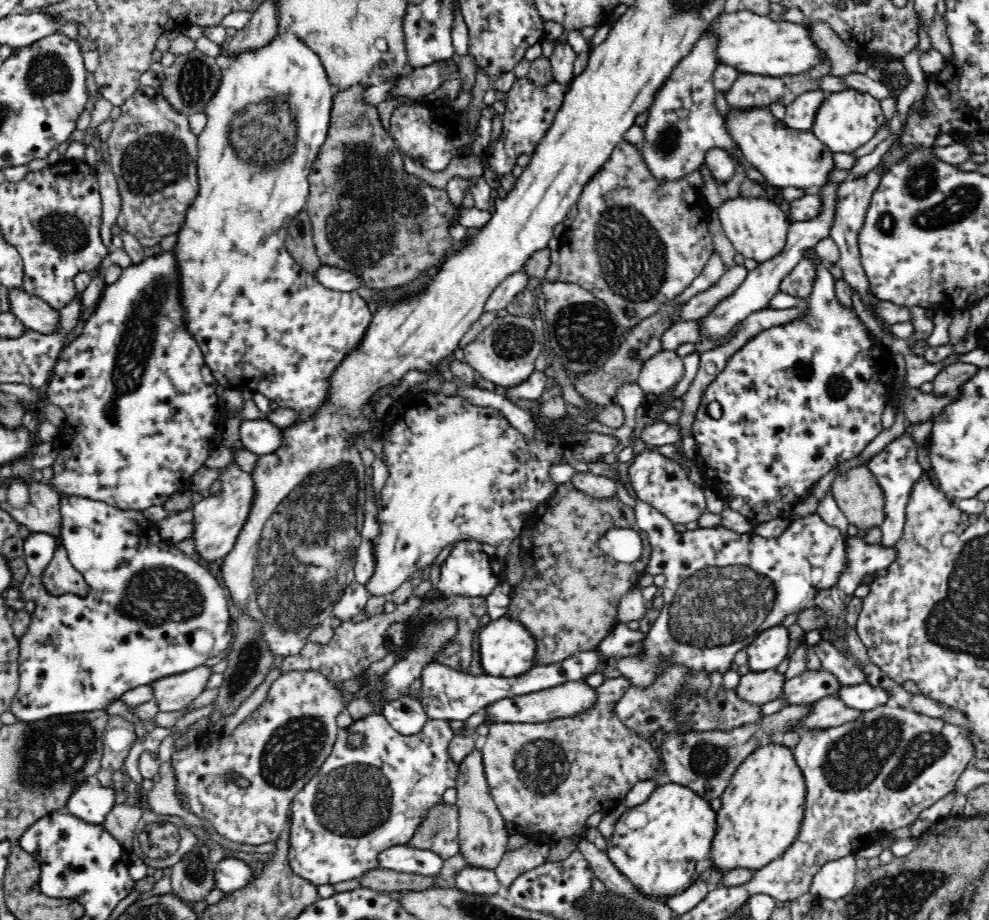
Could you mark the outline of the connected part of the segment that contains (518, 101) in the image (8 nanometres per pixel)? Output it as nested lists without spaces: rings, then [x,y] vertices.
[[[526,77],[516,79],[513,84],[506,104],[507,111],[501,116],[503,122],[501,138],[496,144],[488,146],[487,153],[483,157],[492,167],[492,171],[499,176],[512,173],[520,154],[531,155],[534,152],[538,140],[541,140],[544,132],[550,128],[554,116],[561,110],[562,102],[569,90],[567,86],[561,86],[556,81],[550,82],[550,86],[546,88],[535,88]]]

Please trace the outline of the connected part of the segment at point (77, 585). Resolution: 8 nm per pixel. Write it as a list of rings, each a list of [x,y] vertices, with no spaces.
[[[58,547],[52,560],[48,574],[43,580],[43,588],[52,596],[65,594],[83,595],[87,590],[83,577],[73,568],[73,564],[66,556],[66,550]]]

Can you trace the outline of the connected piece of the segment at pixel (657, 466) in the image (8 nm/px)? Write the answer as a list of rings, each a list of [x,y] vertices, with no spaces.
[[[645,450],[633,459],[634,462],[629,467],[629,477],[634,494],[659,510],[674,525],[686,525],[698,521],[700,516],[707,512],[703,489],[690,483],[686,474],[680,469],[680,465],[672,459],[660,455],[656,450]]]

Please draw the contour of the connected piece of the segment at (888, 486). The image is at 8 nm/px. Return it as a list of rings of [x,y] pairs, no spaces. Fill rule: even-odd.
[[[908,426],[904,428],[904,432],[900,436],[890,441],[865,464],[872,471],[872,475],[876,477],[885,496],[886,520],[884,520],[884,524],[881,526],[882,541],[880,542],[882,550],[895,548],[896,544],[900,542],[900,538],[904,534],[906,506],[908,498],[910,498],[910,490],[912,490],[914,482],[922,476],[924,471],[916,457],[918,446],[912,435],[907,431],[907,428]]]

